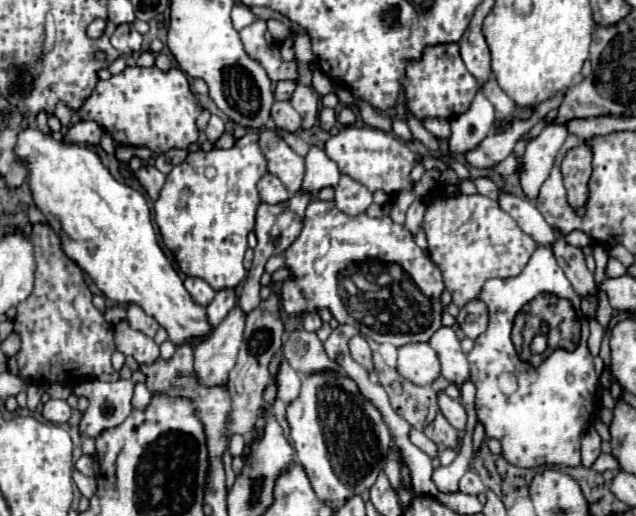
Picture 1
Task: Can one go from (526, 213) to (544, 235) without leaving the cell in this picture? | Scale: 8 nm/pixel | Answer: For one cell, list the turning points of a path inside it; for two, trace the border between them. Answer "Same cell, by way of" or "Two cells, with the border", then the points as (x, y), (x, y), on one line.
Same cell, by way of (535, 224)

